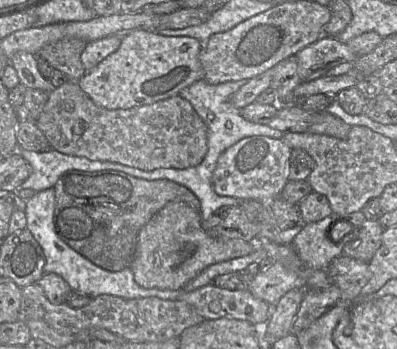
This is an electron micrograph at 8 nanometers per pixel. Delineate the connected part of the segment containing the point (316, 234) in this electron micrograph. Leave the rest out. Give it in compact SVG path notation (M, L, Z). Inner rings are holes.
M361 211L351 213L347 216L340 216L332 213L324 219L303 224L300 232L293 239L291 246L299 257L311 268L327 270L330 263L341 256L343 247L356 239L354 231L358 229L366 217ZM350 223L350 232L335 242L330 238L330 229L336 225Z

